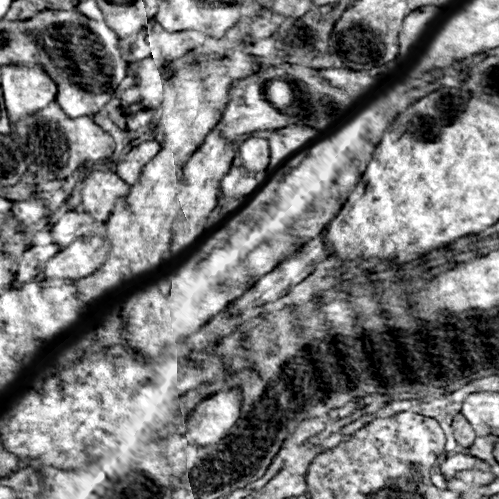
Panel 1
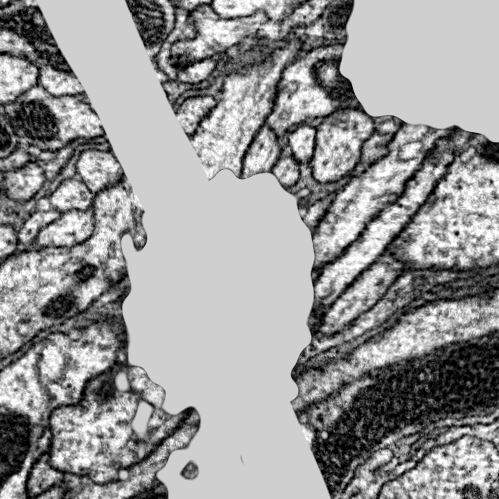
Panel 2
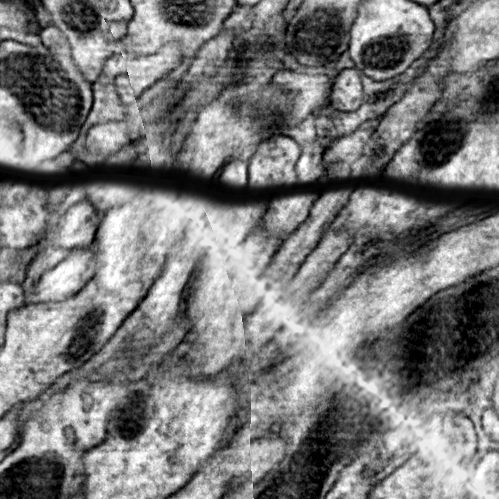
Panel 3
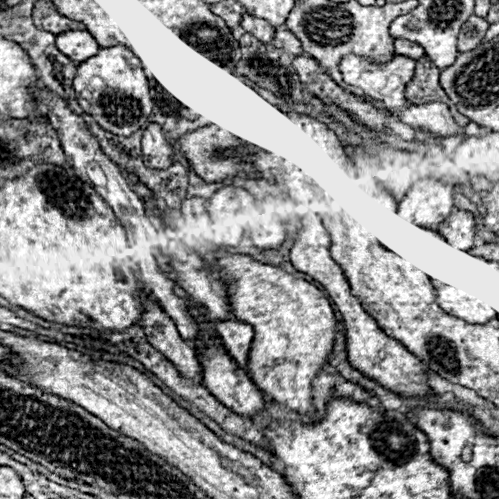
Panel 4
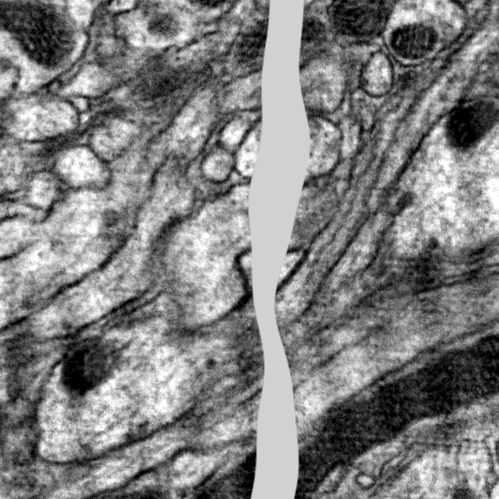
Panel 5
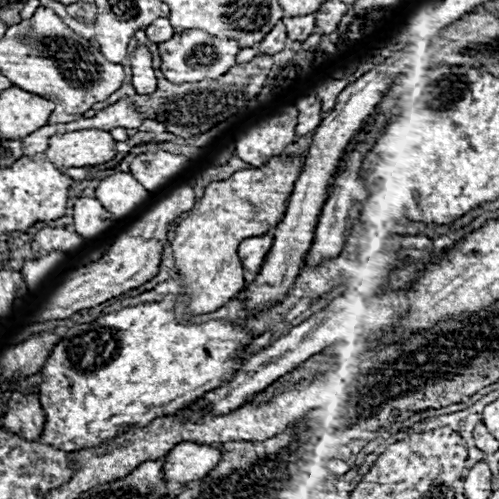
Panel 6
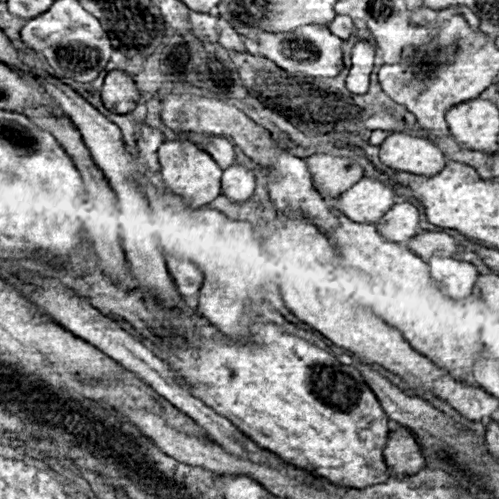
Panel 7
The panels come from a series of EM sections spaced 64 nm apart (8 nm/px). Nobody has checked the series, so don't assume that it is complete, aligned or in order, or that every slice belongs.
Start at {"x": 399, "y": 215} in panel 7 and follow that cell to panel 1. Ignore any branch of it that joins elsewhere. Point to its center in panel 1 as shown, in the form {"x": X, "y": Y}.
{"x": 74, "y": 225}

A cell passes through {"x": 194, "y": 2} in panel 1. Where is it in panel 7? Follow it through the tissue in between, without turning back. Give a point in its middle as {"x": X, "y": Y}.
{"x": 249, "y": 7}

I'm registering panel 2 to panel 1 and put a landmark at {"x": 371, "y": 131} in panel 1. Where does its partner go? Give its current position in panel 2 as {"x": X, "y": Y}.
{"x": 442, "y": 156}

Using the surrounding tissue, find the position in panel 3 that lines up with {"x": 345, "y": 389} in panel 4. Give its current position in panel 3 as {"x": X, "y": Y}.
{"x": 181, "y": 349}

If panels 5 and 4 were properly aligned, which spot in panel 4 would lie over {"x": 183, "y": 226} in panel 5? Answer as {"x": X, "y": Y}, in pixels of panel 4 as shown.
{"x": 305, "y": 288}

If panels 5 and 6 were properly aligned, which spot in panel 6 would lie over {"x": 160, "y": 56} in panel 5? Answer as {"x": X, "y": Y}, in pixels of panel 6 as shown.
{"x": 196, "y": 88}

